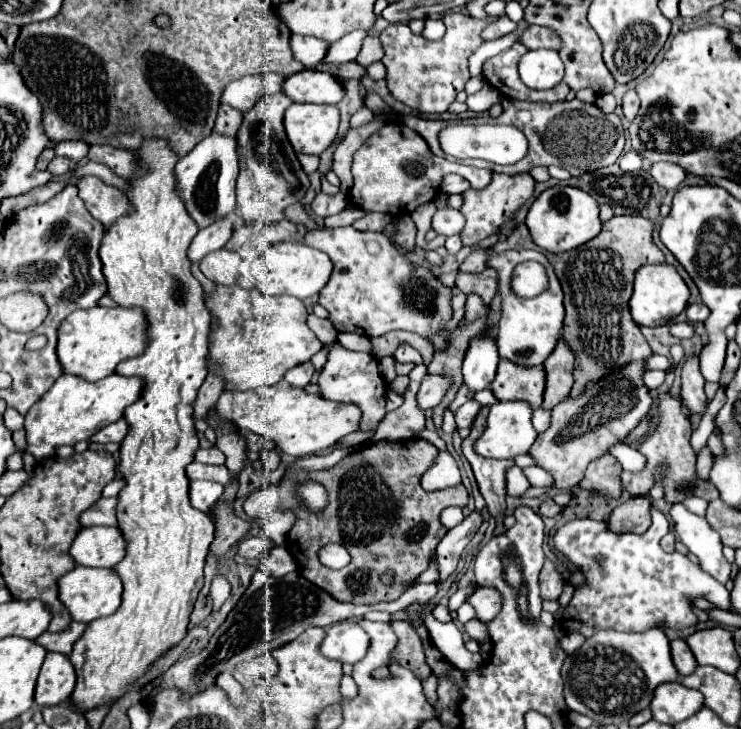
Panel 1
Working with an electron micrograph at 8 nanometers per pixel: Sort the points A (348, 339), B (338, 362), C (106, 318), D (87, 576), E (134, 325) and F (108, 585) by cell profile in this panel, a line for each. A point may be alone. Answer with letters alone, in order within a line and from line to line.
A
B
C E
D F

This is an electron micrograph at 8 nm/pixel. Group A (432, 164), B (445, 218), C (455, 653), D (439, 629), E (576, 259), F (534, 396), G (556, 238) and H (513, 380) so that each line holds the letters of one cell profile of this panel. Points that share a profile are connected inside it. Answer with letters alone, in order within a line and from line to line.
A
B
C D
E
F H
G

